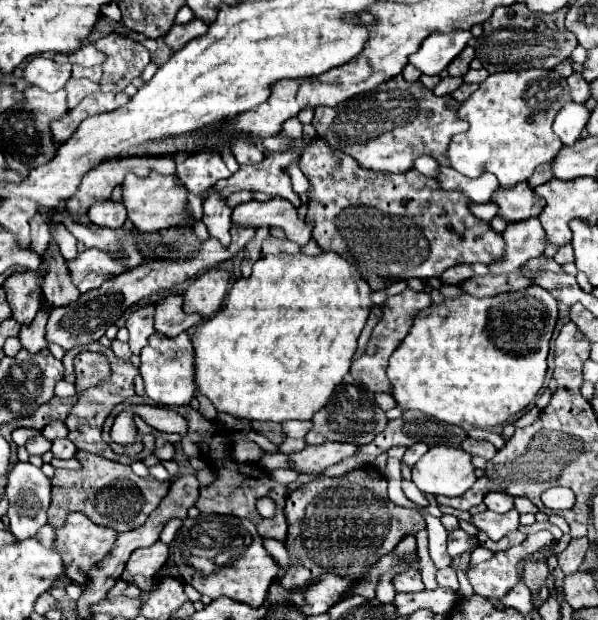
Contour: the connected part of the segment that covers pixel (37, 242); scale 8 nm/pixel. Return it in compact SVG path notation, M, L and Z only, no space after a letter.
M42 221L40 224L31 225L31 242L29 248L32 251L36 251L42 257L51 241L52 234L46 222Z

